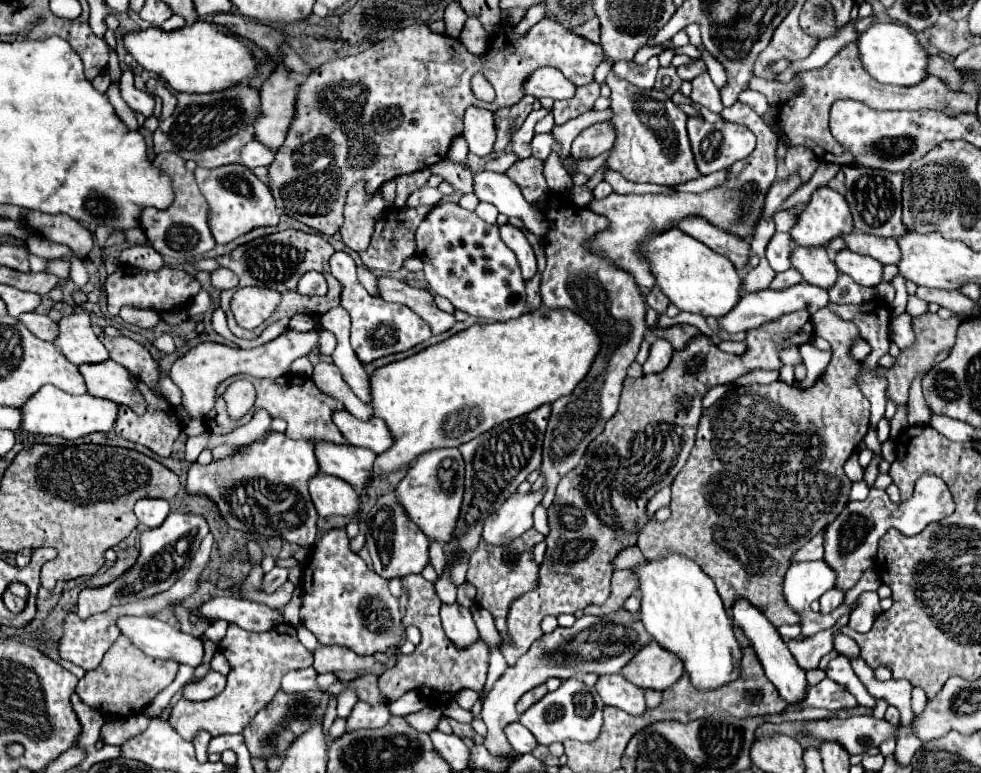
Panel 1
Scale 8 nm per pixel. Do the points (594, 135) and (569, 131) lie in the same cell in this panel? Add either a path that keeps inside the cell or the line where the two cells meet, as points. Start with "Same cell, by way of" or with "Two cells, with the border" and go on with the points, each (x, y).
Two cells, with the border (570, 155), (573, 140), (585, 128), (607, 120)

